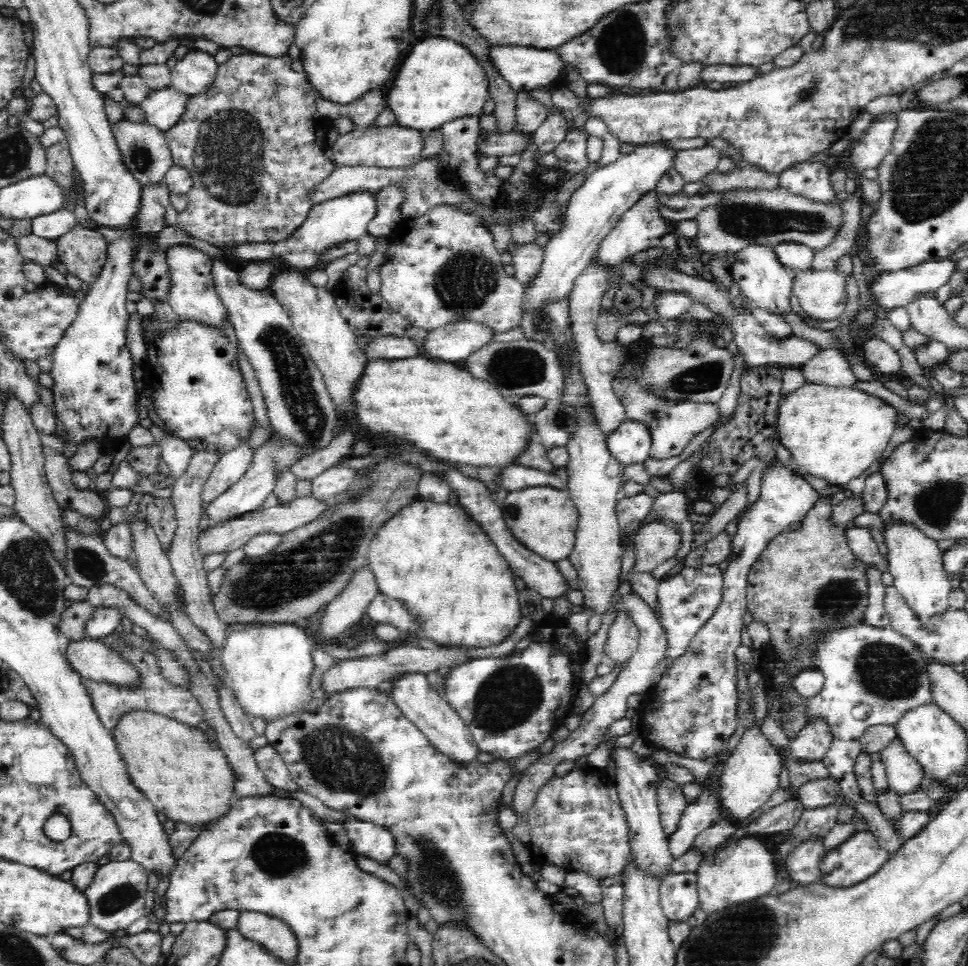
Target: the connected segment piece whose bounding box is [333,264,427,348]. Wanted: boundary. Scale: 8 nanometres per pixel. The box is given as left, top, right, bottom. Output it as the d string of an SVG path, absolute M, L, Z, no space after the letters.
M351 265L344 272L343 276L337 282L333 290L336 299L339 302L337 307L342 316L352 326L356 338L360 338L360 346L364 348L366 343L372 338L378 336L397 336L413 339L420 344L423 341L426 330L413 328L405 318L392 311L390 305L380 296L373 294L367 286L367 270L360 268L358 265Z

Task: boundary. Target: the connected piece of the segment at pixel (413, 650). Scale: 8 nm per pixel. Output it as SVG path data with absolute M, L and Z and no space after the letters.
M400 642L397 648L389 652L386 651L379 656L348 658L348 660L336 661L332 668L322 672L320 690L324 697L328 697L352 688L358 688L358 686L364 686L365 688L376 687L383 681L394 682L405 676L405 674L426 674L427 672L438 670L441 666L451 668L460 666L460 664L465 662L468 662L466 655L458 653L458 649L441 648L440 650L430 650Z

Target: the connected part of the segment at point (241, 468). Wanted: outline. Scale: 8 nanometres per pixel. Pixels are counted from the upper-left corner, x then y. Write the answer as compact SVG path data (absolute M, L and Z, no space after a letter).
M240 441L233 449L224 452L216 462L202 492L202 510L213 498L220 496L229 486L236 484L252 466L254 452L248 441Z

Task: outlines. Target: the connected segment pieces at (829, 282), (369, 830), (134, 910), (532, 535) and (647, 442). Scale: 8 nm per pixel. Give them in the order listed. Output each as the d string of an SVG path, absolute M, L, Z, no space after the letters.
M795 271L793 294L808 318L828 322L840 318L846 306L845 278L835 271Z
M348 815L344 830L352 851L387 866L388 859L395 853L393 836L386 827Z
M130 859L110 860L105 865L99 866L90 886L82 891L90 905L90 923L111 934L124 932L130 924L145 914L147 880L148 874L144 867Z
M552 485L516 490L506 495L502 501L501 511L508 530L520 544L538 556L555 563L568 558L574 550L578 509L568 490L558 489Z
M627 419L605 440L612 456L623 465L644 462L650 456L652 435L646 422Z

